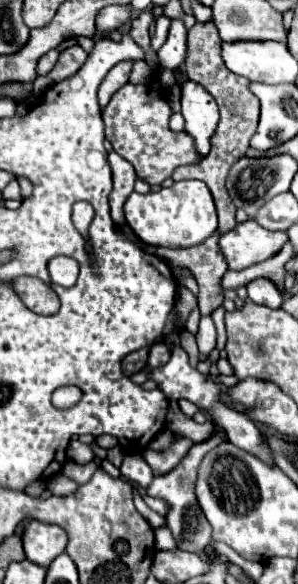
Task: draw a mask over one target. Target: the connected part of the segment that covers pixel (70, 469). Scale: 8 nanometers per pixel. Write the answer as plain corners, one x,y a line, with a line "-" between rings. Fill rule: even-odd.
92,461
92,463
86,463
86,465
76,465
76,463
68,463
64,465
62,473
70,479
74,479
78,485
84,485
90,481
90,477
94,475
94,471
98,469
98,465

